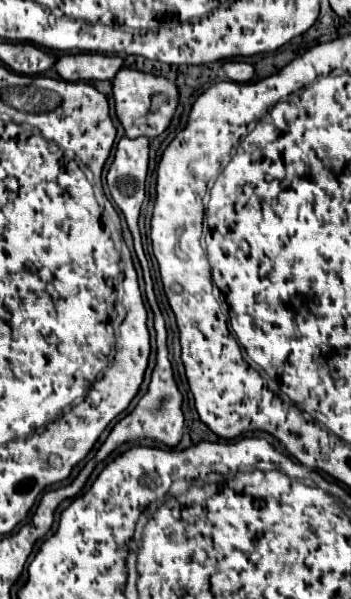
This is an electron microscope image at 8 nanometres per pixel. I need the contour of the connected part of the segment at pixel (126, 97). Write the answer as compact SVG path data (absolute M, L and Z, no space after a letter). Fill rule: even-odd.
M121 67L111 83L113 83L115 115L121 121L127 137L131 137L131 139L157 137L159 133L163 133L169 127L177 101L179 101L179 91L173 83L165 81L163 77L141 73L137 69L129 69L129 67Z

